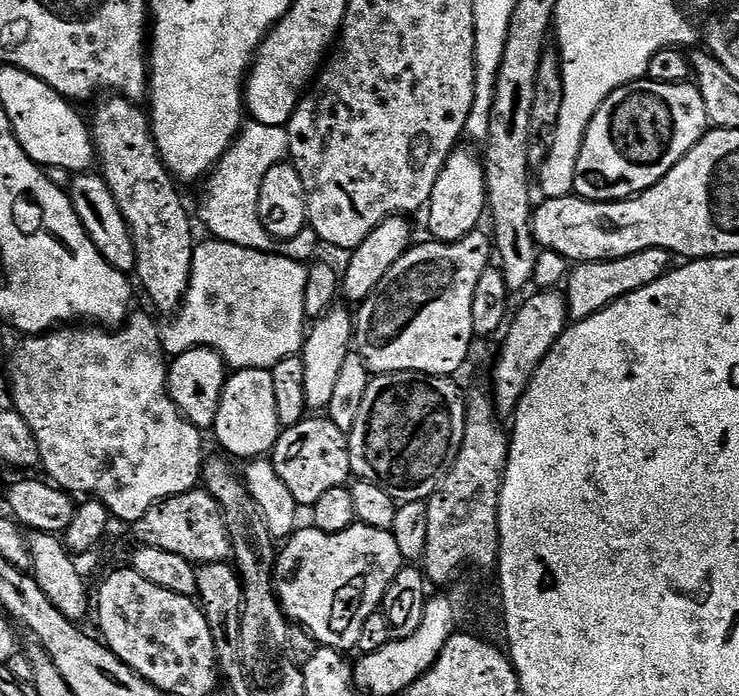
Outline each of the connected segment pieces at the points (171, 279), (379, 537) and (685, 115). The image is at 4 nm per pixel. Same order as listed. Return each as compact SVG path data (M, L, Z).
M115 94L109 95L107 97L109 100L104 100L101 102L100 105L97 106L96 109L92 112L92 120L90 116L90 131L92 134L92 144L96 147L96 160L98 161L98 172L99 175L104 177L104 181L106 182L106 186L110 186L110 194L114 194L114 202L118 202L118 210L122 210L122 218L126 218L126 226L130 226L130 234L134 238L134 250L136 251L136 270L134 273L135 279L138 281L140 279L140 284L142 287L144 287L144 292L146 295L149 296L150 299L152 299L152 304L154 307L157 308L160 312L168 312L167 314L175 314L177 310L180 309L180 303L184 301L184 295L186 294L186 290L190 286L190 274L192 273L192 250L194 247L194 239L192 240L192 220L190 217L188 217L188 208L186 205L184 205L184 200L182 197L180 197L180 192L176 187L178 187L177 181L174 179L171 172L168 171L168 168L164 163L162 162L162 158L160 157L160 151L156 148L156 139L152 137L152 121L150 119L149 113L147 111L144 112L142 109L140 109L141 105L139 103L127 100L124 96L118 96Z
M359 522L338 534L326 534L311 526L300 526L288 537L276 557L276 597L280 599L289 621L307 630L317 645L348 654L356 648L366 618L383 605L386 590L400 567L402 561L398 554L398 542L394 542L391 532L374 530L374 526Z
M647 78L630 82L607 96L602 106L598 106L594 118L590 118L590 126L578 154L578 166L574 170L572 187L575 195L594 202L630 200L657 184L703 138L709 128L706 102L702 102L702 94L695 83L671 84Z

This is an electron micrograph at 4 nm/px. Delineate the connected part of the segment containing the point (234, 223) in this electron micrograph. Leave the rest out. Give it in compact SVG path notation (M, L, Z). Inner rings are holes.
M248 122L240 129L240 135L216 163L203 185L204 201L200 204L200 220L212 231L209 233L215 239L230 242L234 246L246 246L250 250L273 251L272 235L266 226L262 226L258 212L258 194L262 190L262 178L266 178L268 171L275 164L289 159L289 146L287 127Z

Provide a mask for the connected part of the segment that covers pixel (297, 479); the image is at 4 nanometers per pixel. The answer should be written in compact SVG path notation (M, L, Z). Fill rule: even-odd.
M323 415L313 416L316 416L313 420L305 418L283 429L270 453L274 470L278 470L278 478L282 478L300 506L311 506L318 502L318 498L322 498L322 494L345 487L353 479L348 433L338 430L338 426L334 426L334 422Z

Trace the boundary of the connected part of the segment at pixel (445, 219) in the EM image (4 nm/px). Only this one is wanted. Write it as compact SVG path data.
M457 146L448 155L448 161L438 174L438 182L434 182L434 190L426 205L428 212L428 233L433 240L441 240L449 244L460 240L466 234L477 231L481 227L480 219L485 219L488 207L484 166L479 155L467 152L464 146Z

